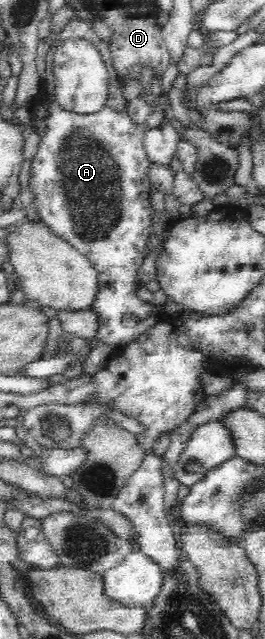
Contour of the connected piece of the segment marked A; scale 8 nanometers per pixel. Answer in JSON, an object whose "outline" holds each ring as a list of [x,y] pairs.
{"outline":[[[73,18],[67,26],[56,36],[52,47],[46,54],[46,74],[48,80],[42,83],[40,93],[31,103],[32,112],[36,115],[36,130],[41,134],[41,146],[37,156],[31,160],[29,184],[35,194],[33,203],[39,210],[40,222],[44,224],[54,235],[64,240],[69,246],[76,248],[91,261],[91,264],[99,272],[100,292],[95,300],[93,310],[99,316],[99,328],[91,340],[83,344],[81,352],[74,352],[68,348],[57,349],[57,354],[49,359],[43,358],[34,363],[25,376],[46,379],[53,374],[64,374],[73,364],[82,364],[89,357],[89,352],[97,346],[105,346],[113,352],[112,357],[121,348],[126,348],[134,342],[142,333],[145,333],[153,324],[157,323],[157,316],[164,313],[159,306],[142,302],[137,298],[139,289],[139,270],[147,256],[146,242],[151,233],[151,194],[152,187],[149,172],[150,166],[147,162],[143,143],[150,128],[145,125],[134,124],[131,117],[126,113],[126,100],[121,92],[122,84],[119,73],[113,64],[113,57],[109,42],[107,48],[99,48],[107,65],[109,73],[109,92],[105,106],[101,112],[95,114],[75,114],[63,110],[61,104],[57,103],[54,93],[55,80],[53,78],[54,54],[62,40],[77,37],[96,40],[93,26],[85,18]]]}

